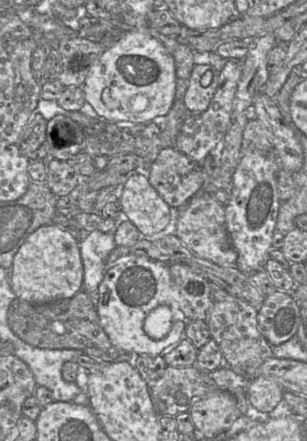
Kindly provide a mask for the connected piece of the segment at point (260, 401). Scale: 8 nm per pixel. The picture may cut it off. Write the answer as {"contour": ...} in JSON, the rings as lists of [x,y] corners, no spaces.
{"contour":[[[258,376],[251,379],[247,399],[252,408],[270,413],[283,399],[284,388],[272,378]]]}

